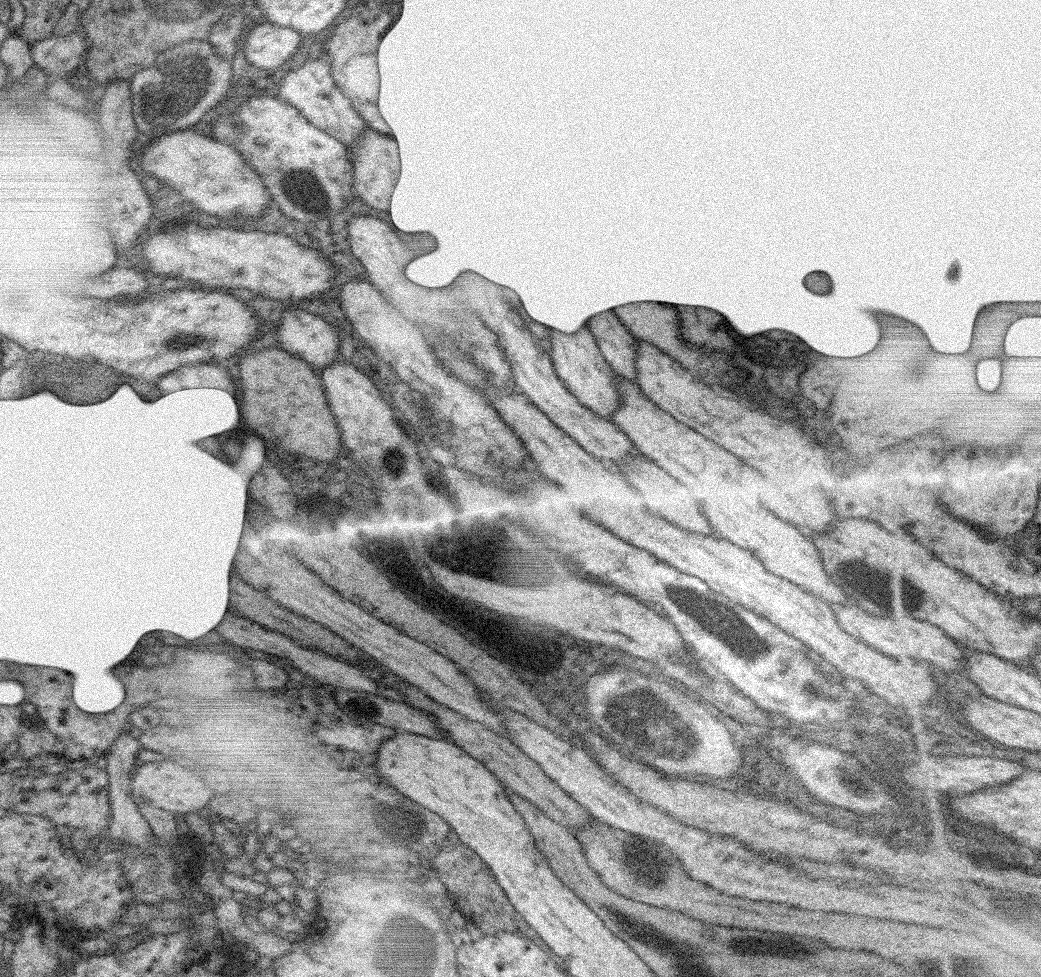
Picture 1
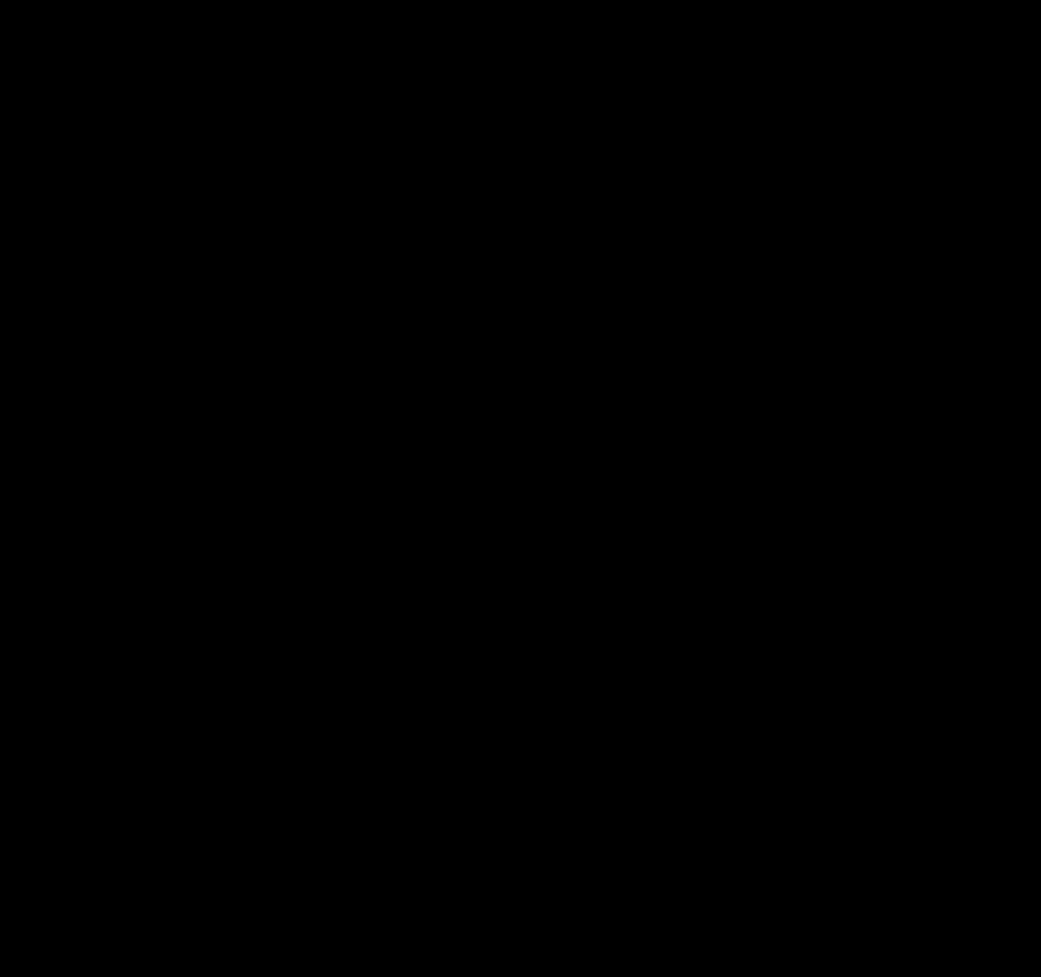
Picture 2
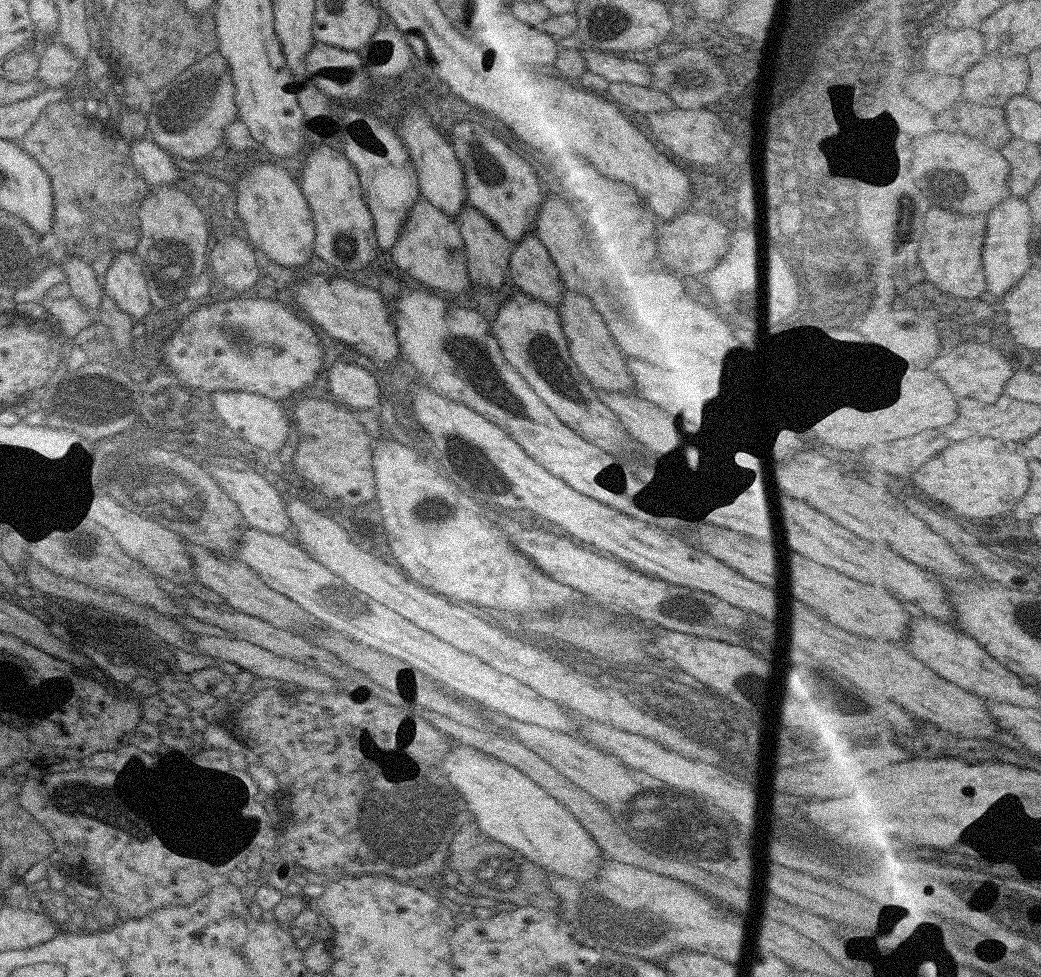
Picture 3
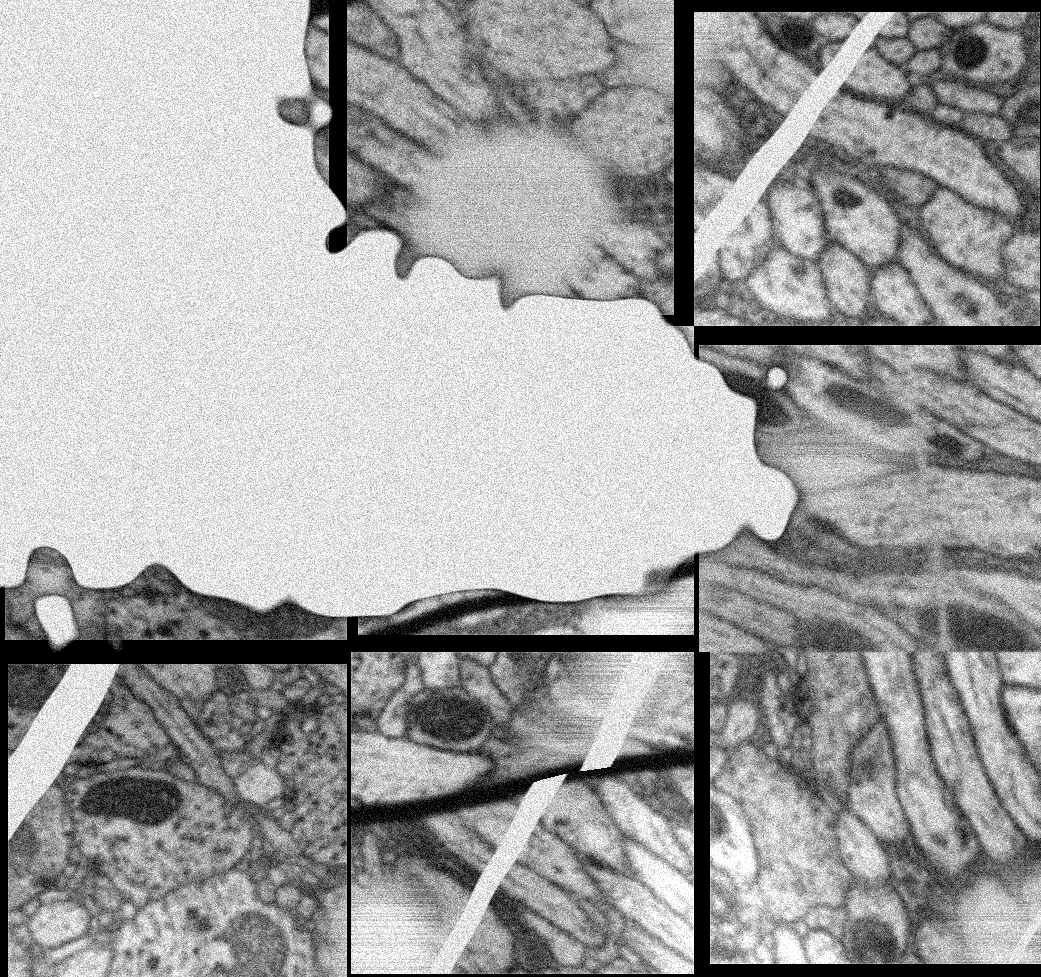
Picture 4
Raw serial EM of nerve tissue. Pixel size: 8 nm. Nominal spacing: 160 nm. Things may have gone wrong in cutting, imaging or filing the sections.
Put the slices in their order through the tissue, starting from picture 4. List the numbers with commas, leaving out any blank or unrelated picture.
4, 3, 1

